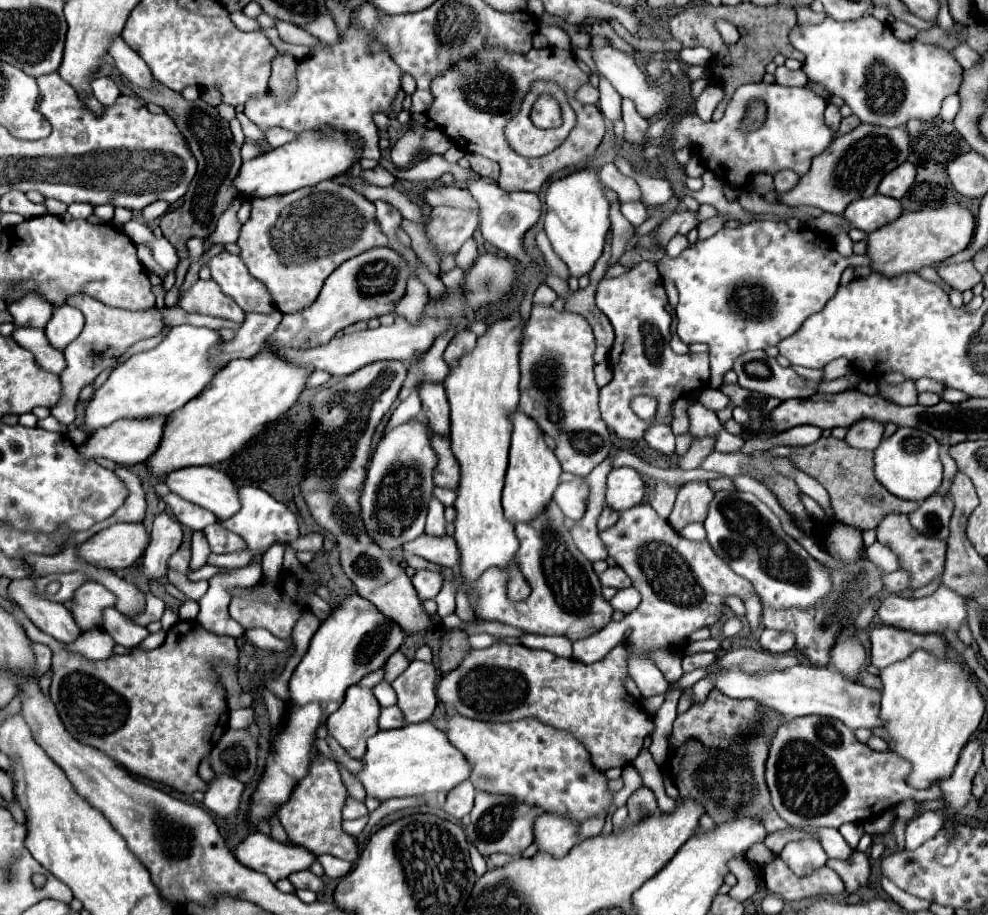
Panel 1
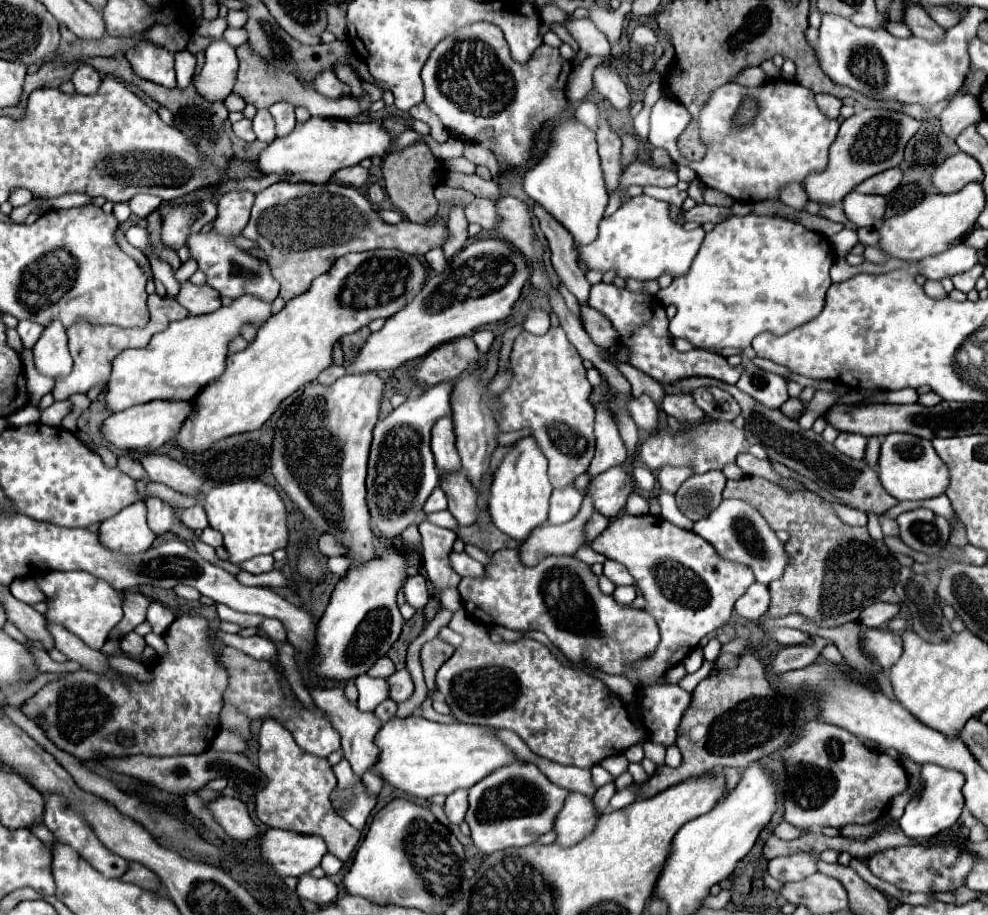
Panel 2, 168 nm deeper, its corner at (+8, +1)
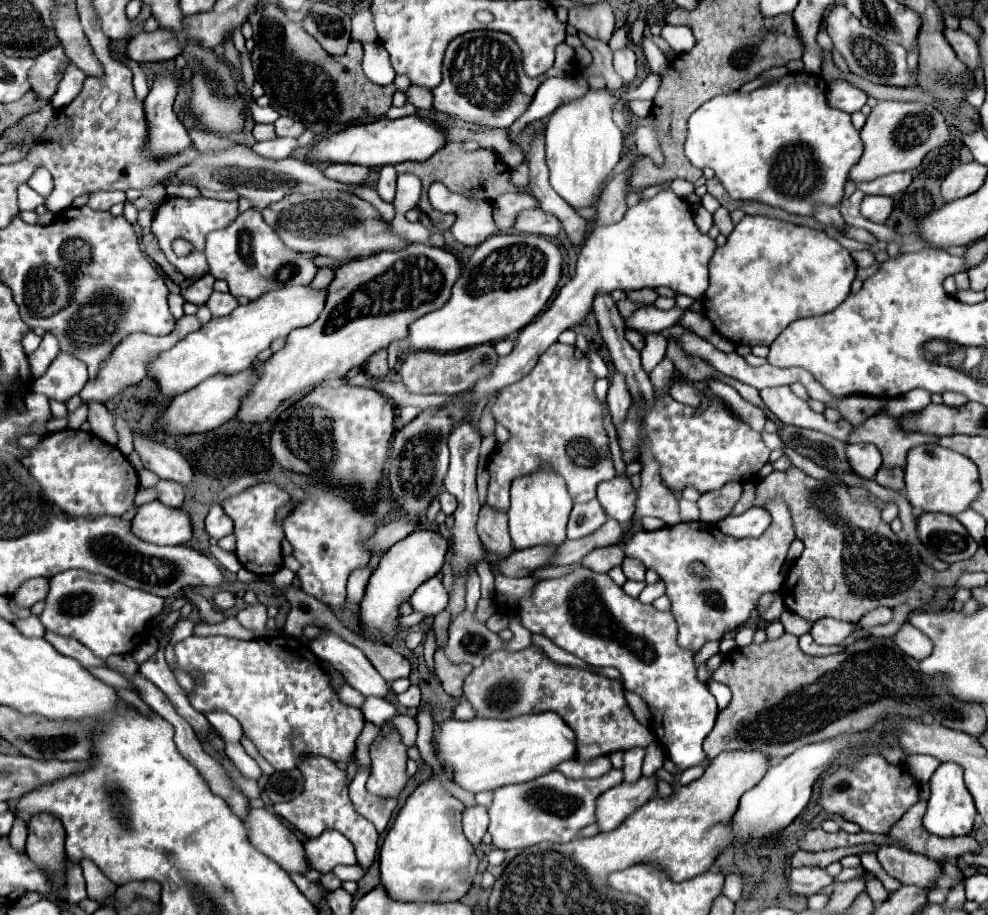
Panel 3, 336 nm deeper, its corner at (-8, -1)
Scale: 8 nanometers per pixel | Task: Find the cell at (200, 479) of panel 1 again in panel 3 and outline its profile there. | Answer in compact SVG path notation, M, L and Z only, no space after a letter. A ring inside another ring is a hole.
M136 433L134 451L138 451L144 467L156 473L160 479L170 479L180 485L188 485L194 481L194 471L190 463L176 449L170 449L164 443L152 441Z

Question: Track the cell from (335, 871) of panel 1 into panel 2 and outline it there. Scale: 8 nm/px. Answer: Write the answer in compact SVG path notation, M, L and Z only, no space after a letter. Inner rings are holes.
M330 853L322 859L322 863L320 863L320 867L324 869L324 873L328 875L328 877L332 877L332 875L336 875L342 867L344 867L344 863L338 859L338 857L332 857Z

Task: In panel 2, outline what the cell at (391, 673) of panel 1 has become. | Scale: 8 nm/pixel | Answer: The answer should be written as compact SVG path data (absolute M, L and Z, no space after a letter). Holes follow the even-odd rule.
M384 655L384 657L380 657L380 661L376 661L376 665L372 665L372 669L368 669L368 673L366 675L370 675L370 677L390 677L392 673L394 673L396 669L394 669L394 663Z

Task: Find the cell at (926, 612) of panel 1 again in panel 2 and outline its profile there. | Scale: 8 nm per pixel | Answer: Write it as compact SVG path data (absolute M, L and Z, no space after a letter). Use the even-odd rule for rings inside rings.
M874 603L868 609L864 609L860 613L860 625L868 627L868 629L878 629L882 625L886 625L896 613L898 613L898 605L890 605L890 603Z

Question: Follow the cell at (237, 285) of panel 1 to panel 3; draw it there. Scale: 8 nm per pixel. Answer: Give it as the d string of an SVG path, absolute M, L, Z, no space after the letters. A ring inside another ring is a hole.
M254 209L240 213L226 229L212 231L208 235L206 259L210 265L210 275L224 279L234 297L246 297L250 301L258 299L270 289L280 289L284 285L308 285L318 271L310 255L286 249L276 231L264 223L260 211Z

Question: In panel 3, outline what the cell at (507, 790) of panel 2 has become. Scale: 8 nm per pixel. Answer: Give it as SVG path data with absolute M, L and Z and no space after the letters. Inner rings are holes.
M610 769L606 775L598 779L568 779L560 771L550 771L532 779L528 783L498 787L494 791L494 801L488 809L492 835L492 845L496 849L524 849L542 841L550 843L568 843L576 837L576 833L594 823L596 795L616 787L622 783L622 771Z

